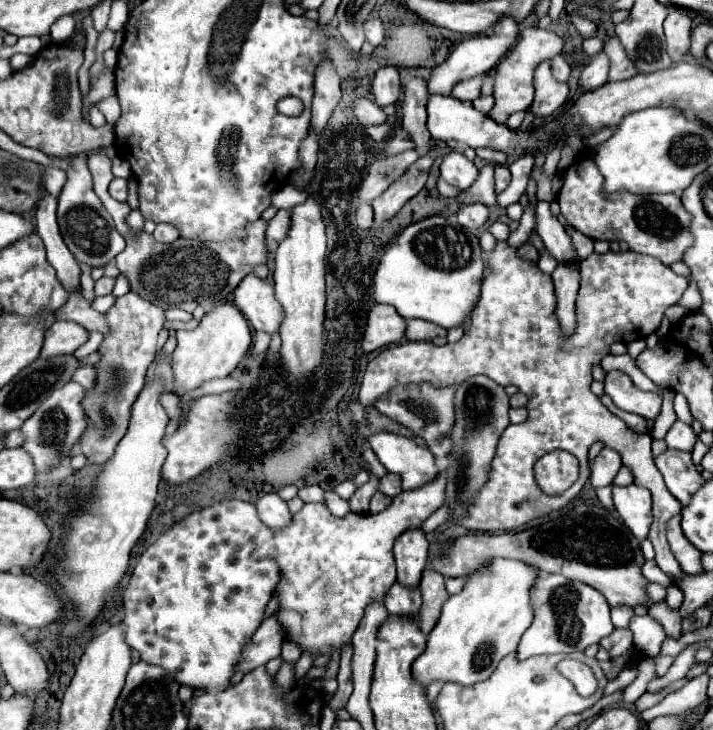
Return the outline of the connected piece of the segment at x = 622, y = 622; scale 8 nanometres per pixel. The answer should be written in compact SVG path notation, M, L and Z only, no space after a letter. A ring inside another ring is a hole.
M618 606L618 608L612 608L612 622L616 628L626 628L630 618L634 616L634 610L630 606Z

